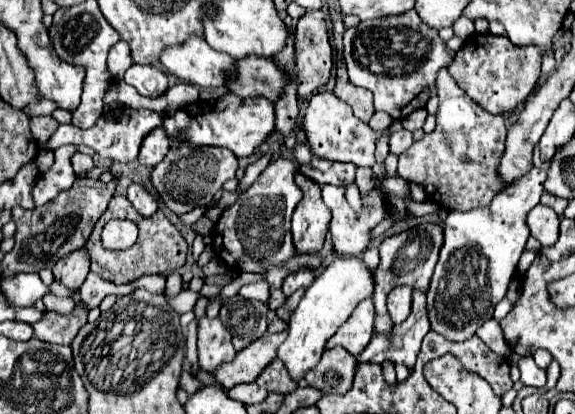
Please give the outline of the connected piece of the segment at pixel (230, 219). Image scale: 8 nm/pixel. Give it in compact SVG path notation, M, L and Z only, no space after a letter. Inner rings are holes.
M292 158L272 160L256 182L222 212L214 230L214 248L230 268L236 266L242 272L262 272L266 266L278 266L296 254L290 234L290 218L302 192L294 182L294 174L296 164ZM218 240L222 240L220 250Z

